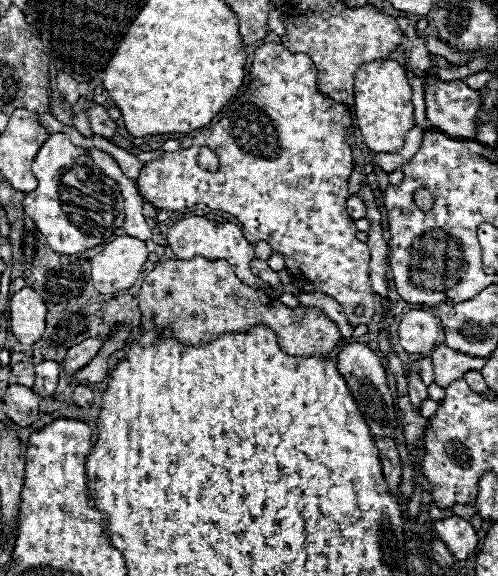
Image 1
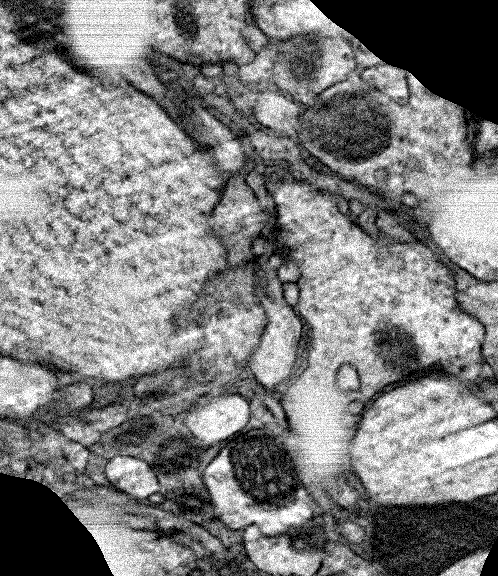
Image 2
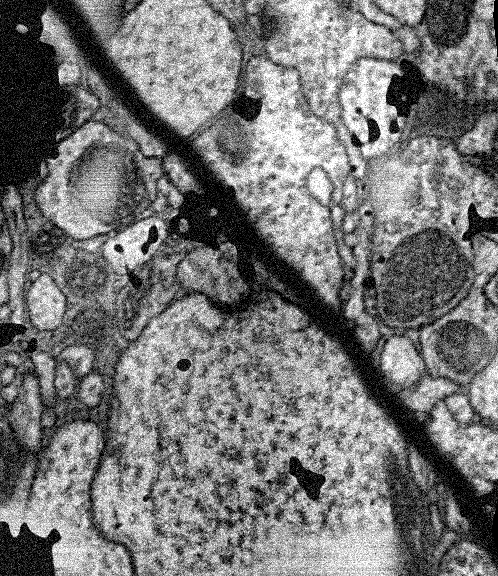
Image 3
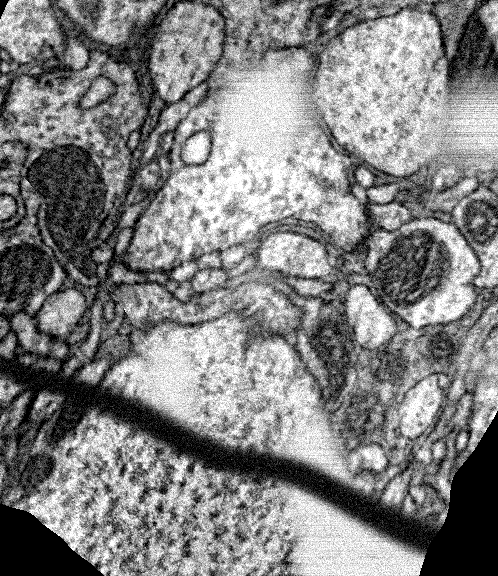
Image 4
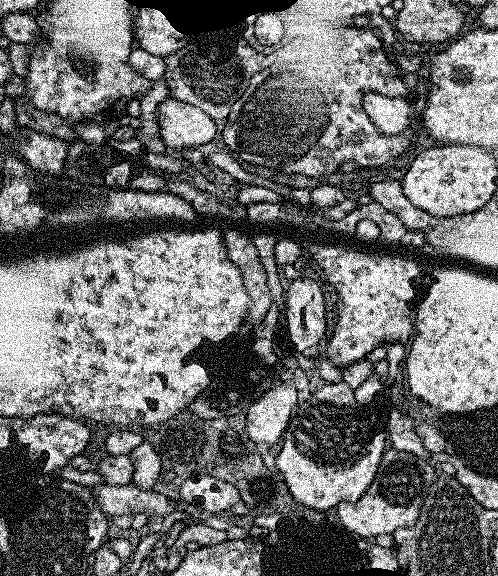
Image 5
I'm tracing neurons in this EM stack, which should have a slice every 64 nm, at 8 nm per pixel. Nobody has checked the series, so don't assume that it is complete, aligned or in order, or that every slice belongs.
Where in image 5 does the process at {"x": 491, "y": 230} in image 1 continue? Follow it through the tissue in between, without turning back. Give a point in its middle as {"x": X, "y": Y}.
{"x": 212, "y": 72}

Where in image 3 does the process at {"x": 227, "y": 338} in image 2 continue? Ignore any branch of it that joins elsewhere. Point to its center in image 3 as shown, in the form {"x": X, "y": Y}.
{"x": 227, "y": 272}

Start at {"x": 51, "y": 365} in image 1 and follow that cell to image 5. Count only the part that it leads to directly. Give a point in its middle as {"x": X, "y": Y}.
{"x": 119, "y": 470}

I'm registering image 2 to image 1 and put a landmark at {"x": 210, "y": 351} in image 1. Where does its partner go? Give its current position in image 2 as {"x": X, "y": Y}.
{"x": 176, "y": 296}

